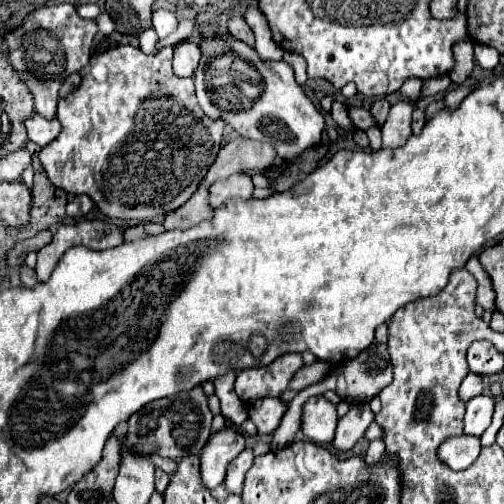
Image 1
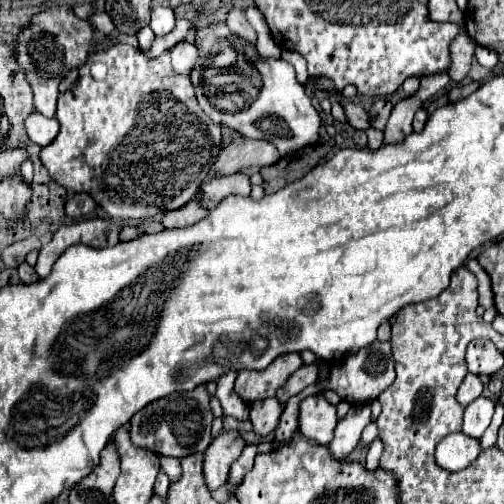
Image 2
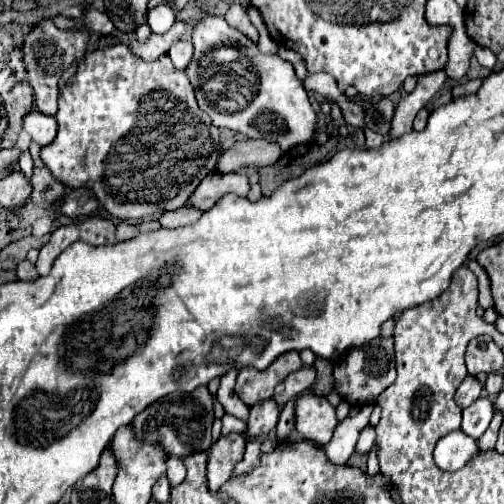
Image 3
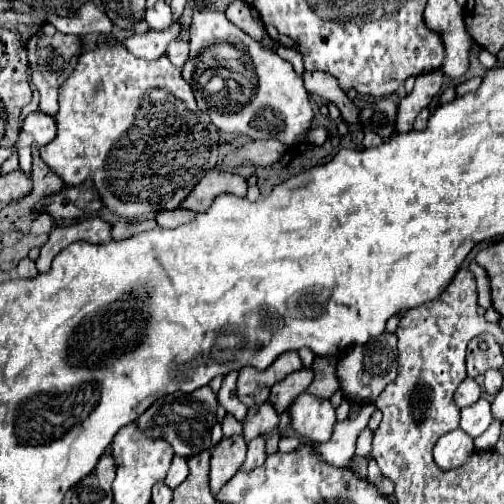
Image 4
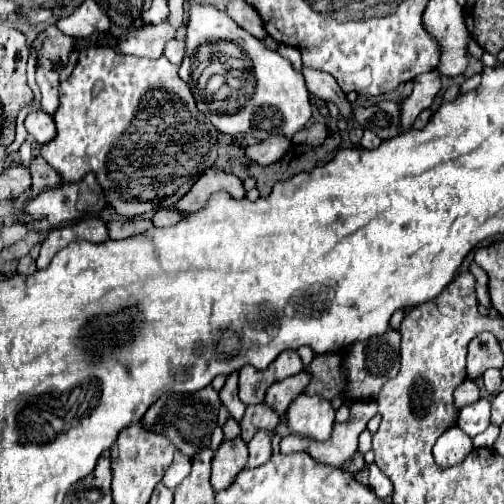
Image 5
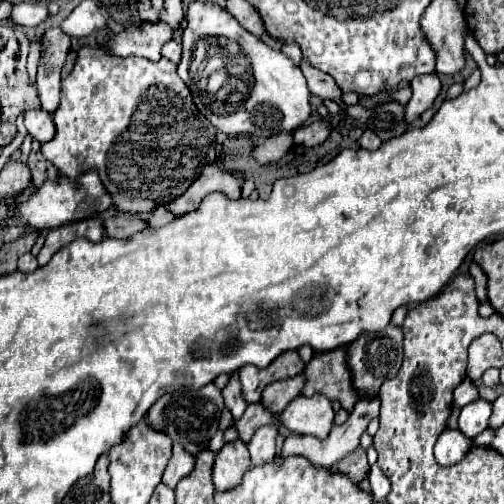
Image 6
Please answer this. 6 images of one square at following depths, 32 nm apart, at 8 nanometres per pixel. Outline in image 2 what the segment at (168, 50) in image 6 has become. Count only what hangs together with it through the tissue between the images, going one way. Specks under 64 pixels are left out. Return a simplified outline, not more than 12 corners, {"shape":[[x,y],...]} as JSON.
{"shape":[[184,40],[172,52],[172,66],[188,76],[198,58],[196,46]]}

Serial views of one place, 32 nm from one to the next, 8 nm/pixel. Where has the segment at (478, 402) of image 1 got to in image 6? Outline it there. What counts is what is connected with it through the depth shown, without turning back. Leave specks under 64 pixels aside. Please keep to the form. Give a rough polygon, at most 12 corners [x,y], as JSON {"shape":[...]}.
{"shape":[[486,400],[464,406],[460,432],[468,438],[486,430],[492,406]]}

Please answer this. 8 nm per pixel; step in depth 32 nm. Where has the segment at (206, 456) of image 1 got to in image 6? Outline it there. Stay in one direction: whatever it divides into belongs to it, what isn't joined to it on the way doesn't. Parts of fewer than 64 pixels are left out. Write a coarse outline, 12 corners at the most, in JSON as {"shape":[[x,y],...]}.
{"shape":[[242,440],[224,444],[214,462],[216,492],[240,484],[250,468]]}

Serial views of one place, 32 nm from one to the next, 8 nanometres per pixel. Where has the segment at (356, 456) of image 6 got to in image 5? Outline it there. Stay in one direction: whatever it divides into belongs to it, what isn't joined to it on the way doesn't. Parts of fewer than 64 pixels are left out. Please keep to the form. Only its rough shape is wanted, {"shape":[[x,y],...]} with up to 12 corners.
{"shape":[[356,452],[348,464],[340,466],[354,478],[366,468],[364,454]]}

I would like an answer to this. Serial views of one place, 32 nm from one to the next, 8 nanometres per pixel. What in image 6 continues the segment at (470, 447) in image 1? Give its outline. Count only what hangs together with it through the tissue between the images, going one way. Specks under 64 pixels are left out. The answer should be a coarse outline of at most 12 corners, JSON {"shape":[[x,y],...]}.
{"shape":[[444,430],[434,454],[440,466],[460,462],[470,440],[458,430]]}

